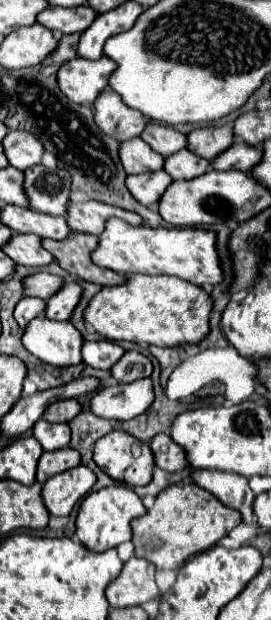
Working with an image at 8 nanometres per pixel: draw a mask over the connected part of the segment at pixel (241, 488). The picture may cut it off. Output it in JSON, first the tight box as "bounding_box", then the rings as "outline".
{"bounding_box":[191,469,255,525],"outline":[[[201,469],[191,473],[191,481],[197,487],[215,495],[225,507],[237,509],[245,523],[255,525],[255,517],[251,513],[255,497],[249,489],[247,477],[235,477],[235,473],[215,473],[209,469]]]}

